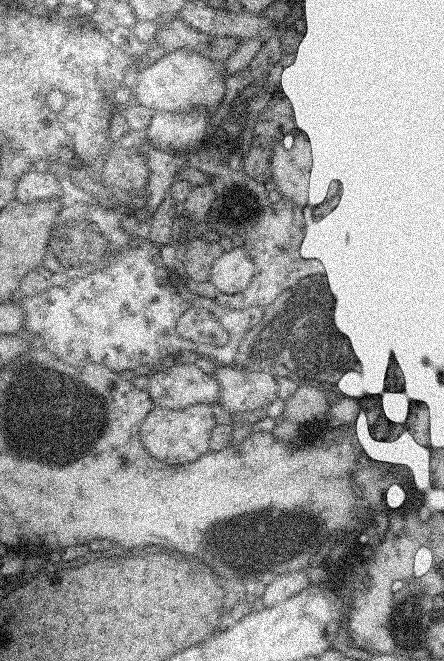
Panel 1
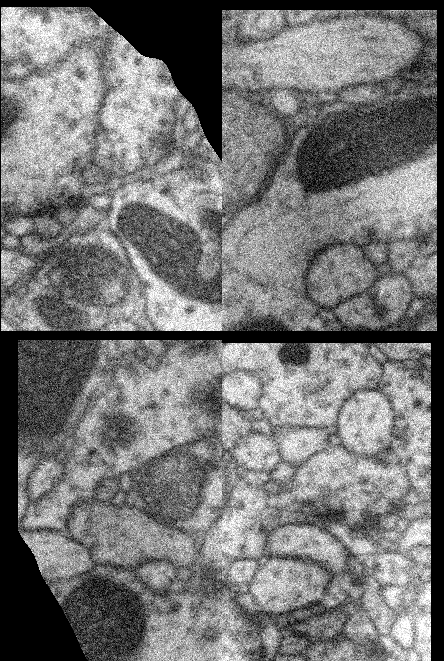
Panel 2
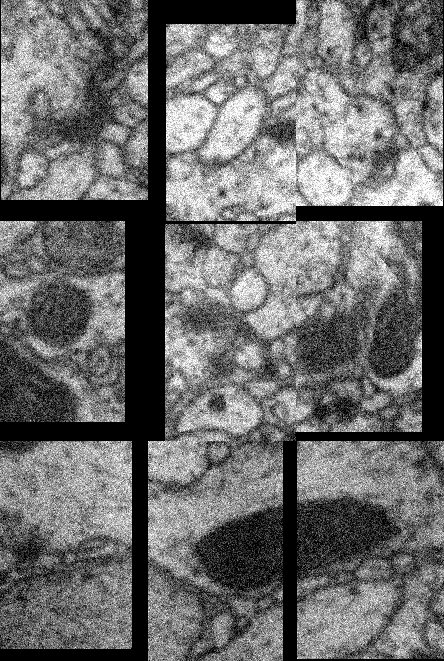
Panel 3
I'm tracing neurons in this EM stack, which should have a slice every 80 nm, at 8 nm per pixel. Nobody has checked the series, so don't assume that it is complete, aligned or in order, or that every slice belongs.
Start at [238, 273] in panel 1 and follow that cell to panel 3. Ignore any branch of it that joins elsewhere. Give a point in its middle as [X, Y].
[249, 293]

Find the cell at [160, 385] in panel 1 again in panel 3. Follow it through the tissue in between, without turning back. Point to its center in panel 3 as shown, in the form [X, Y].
[230, 408]

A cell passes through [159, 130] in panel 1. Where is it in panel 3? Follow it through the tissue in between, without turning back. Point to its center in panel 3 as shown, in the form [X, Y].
[240, 122]

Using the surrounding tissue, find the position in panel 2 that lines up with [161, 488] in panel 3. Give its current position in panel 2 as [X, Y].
[309, 251]

